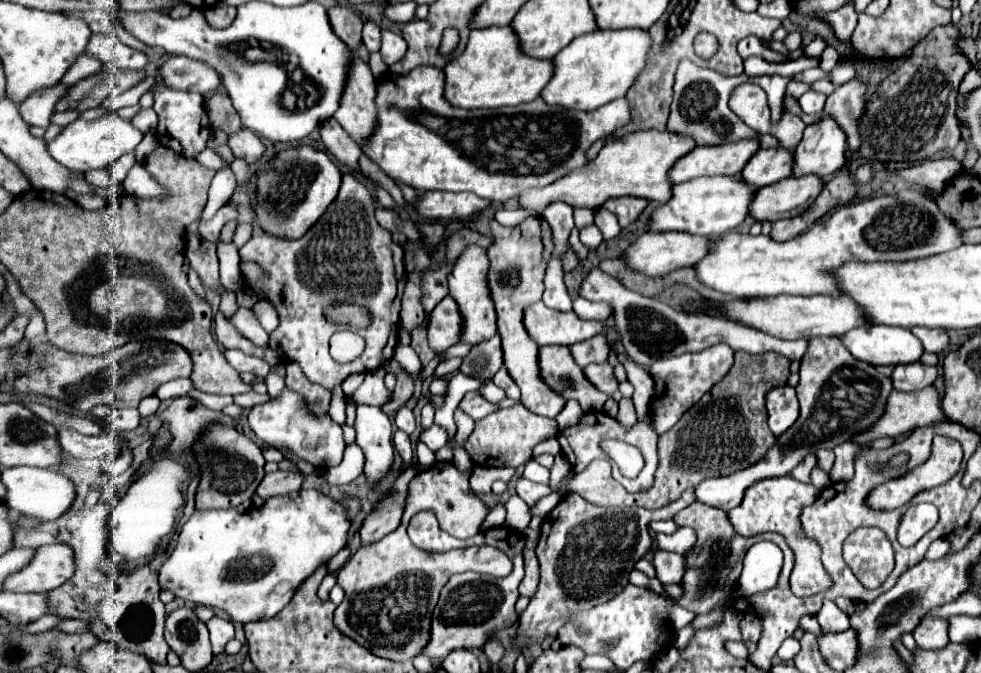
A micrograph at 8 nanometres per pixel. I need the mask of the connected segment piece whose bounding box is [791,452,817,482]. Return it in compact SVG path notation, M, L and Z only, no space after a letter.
M811 452L811 454L807 454L795 468L793 468L793 472L791 472L791 476L793 478L797 478L797 480L803 480L803 482L809 482L809 474L811 474L811 470L813 470L813 466L817 464L817 456Z

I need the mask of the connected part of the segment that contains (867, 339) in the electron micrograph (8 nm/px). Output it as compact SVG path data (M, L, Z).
M871 326L871 328L853 328L839 336L845 348L861 362L871 366L887 364L909 364L917 362L923 354L919 338L905 328L891 326Z

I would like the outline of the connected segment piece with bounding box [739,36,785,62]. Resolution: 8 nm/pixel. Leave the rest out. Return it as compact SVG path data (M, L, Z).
M747 36L747 38L743 38L743 40L739 42L739 56L741 56L741 58L749 58L751 54L753 54L753 56L761 56L761 58L765 58L765 60L775 60L775 62L785 60L785 56L781 56L779 52L773 52L773 50L761 46L759 38Z

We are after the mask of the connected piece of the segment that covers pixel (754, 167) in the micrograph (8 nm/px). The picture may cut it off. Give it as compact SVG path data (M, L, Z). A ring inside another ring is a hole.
M787 148L757 150L739 176L743 182L753 184L757 188L775 184L791 176L791 150Z

